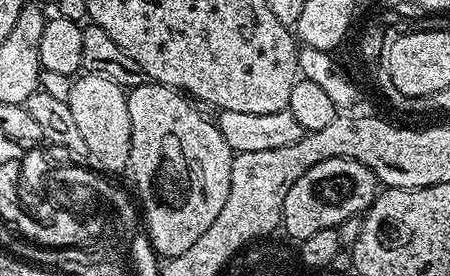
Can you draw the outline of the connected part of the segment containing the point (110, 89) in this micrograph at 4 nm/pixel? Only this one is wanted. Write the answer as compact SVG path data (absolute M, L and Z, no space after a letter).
M85 73L73 79L68 105L71 114L75 116L75 125L79 125L83 141L87 145L90 160L94 164L97 162L98 169L106 171L106 173L101 172L106 176L117 177L113 175L119 174L120 171L122 174L129 166L129 154L131 153L131 113L126 88L115 85L115 81L107 81L107 77Z

